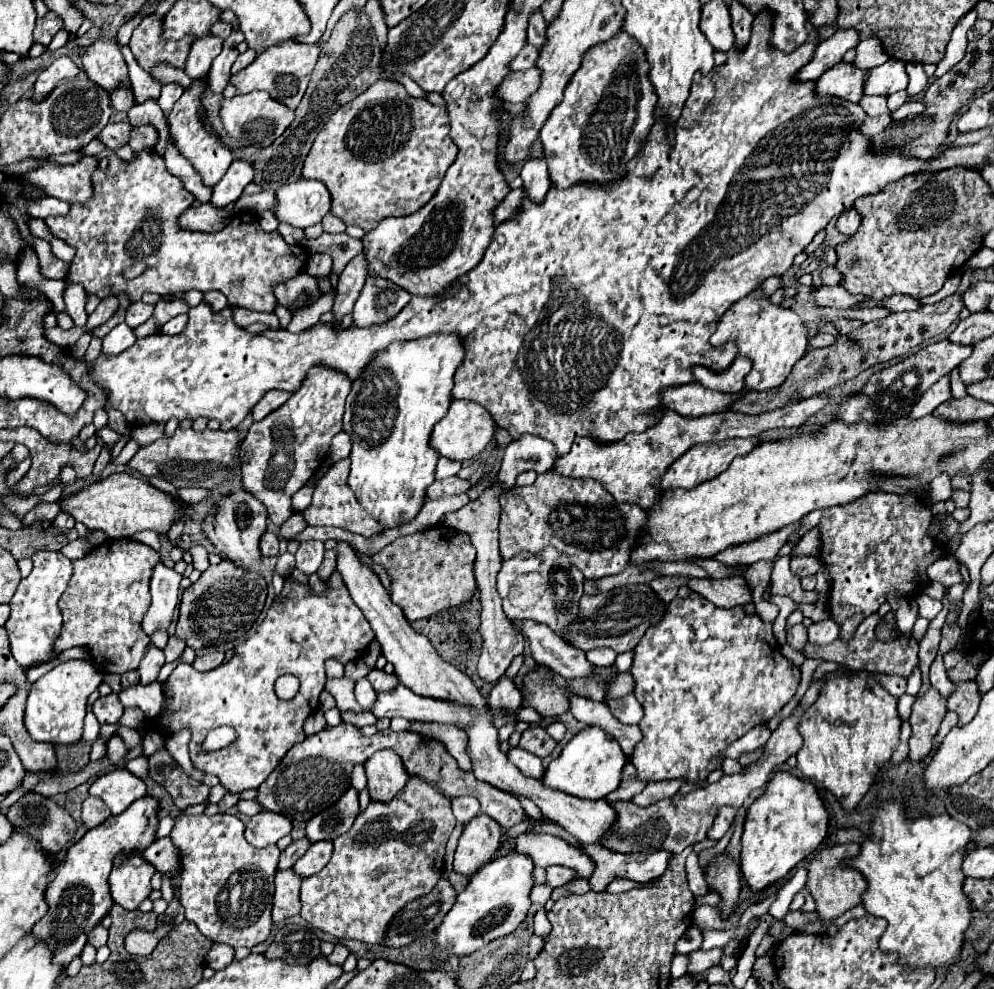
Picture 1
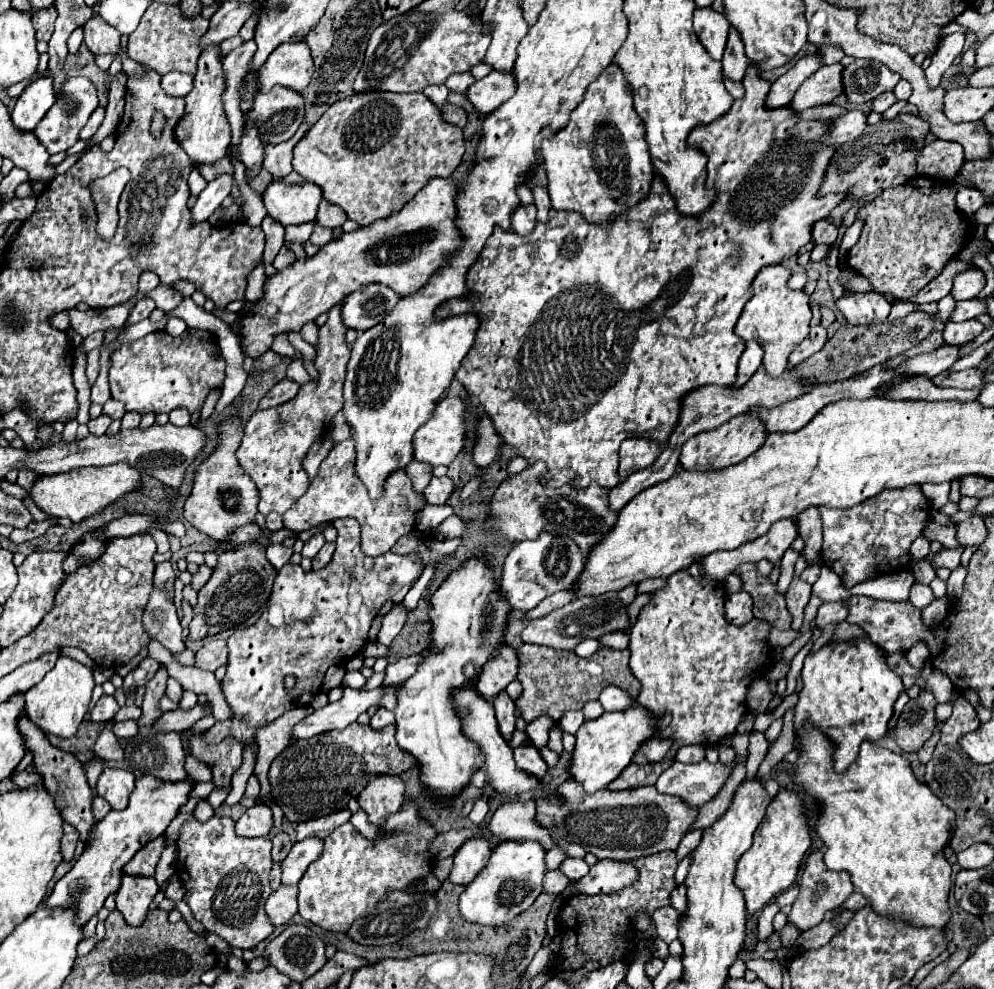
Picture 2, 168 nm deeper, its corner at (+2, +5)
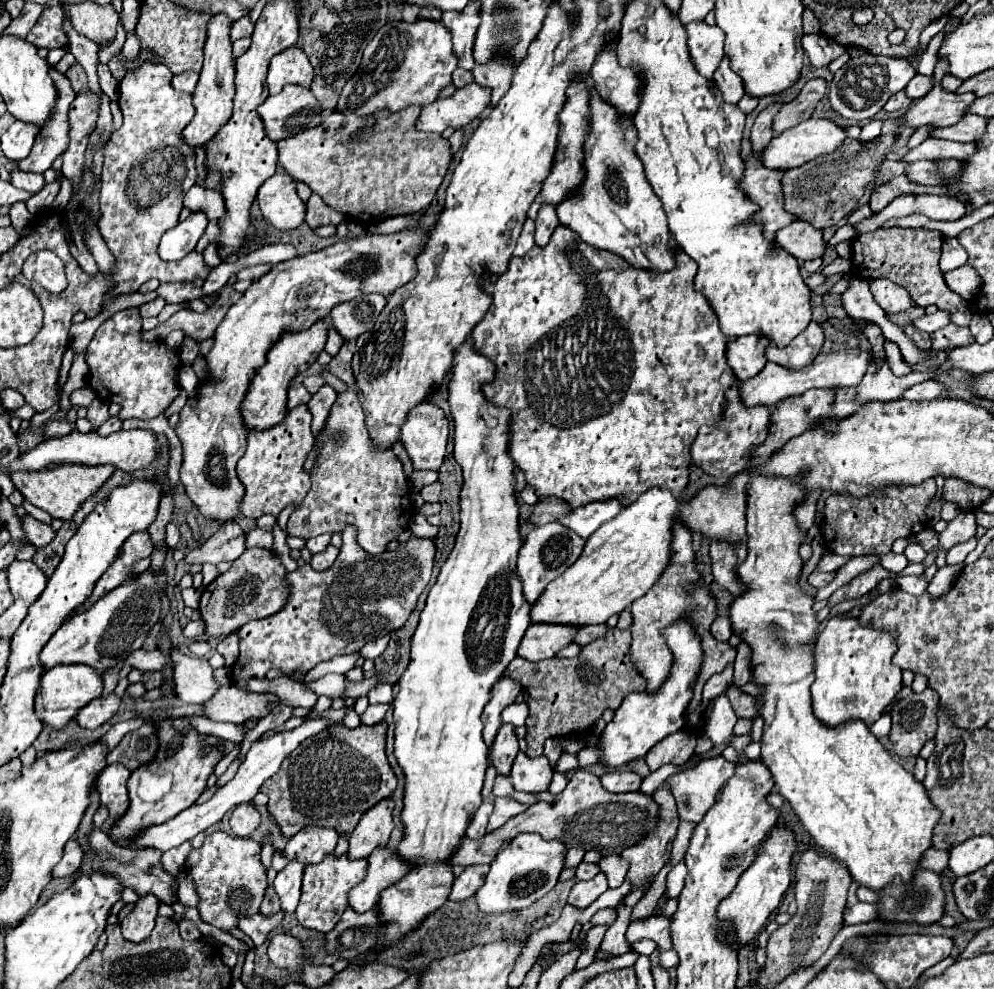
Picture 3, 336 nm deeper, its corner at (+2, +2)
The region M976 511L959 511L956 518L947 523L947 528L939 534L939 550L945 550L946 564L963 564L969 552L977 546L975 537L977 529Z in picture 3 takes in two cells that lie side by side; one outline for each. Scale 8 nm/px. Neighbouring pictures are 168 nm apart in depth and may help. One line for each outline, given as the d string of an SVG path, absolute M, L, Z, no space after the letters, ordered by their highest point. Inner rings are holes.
M959 511L956 518L947 523L947 528L939 534L939 550L948 551L956 544L966 542L976 534L976 511Z
M973 536L969 540L963 543L956 544L955 546L951 547L946 553L946 564L956 565L956 564L963 564L965 558L969 552L972 552L975 546L977 546L977 538Z

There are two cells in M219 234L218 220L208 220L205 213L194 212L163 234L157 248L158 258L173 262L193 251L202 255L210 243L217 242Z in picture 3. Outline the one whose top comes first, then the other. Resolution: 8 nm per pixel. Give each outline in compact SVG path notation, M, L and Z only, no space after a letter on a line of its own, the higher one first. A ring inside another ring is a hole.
M194 212L185 221L178 222L161 237L157 248L158 258L164 262L179 261L195 251L208 222L203 212Z
M209 220L207 228L205 228L205 232L203 233L203 236L199 238L200 240L195 247L195 252L199 254L201 253L201 255L210 243L217 242L217 238L219 238L219 234L221 234L221 231L219 230L219 221Z

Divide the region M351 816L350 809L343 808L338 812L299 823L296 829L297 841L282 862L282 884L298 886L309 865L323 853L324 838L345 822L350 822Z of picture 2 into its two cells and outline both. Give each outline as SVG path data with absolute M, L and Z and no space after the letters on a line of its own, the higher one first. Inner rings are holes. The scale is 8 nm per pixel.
M343 808L338 812L329 813L329 815L317 817L314 820L303 821L299 823L296 832L296 839L302 840L309 837L319 837L324 839L329 836L337 827L344 825L345 822L350 822L352 813L350 809Z
M309 837L297 840L282 862L282 884L298 886L309 865L323 853L324 839Z

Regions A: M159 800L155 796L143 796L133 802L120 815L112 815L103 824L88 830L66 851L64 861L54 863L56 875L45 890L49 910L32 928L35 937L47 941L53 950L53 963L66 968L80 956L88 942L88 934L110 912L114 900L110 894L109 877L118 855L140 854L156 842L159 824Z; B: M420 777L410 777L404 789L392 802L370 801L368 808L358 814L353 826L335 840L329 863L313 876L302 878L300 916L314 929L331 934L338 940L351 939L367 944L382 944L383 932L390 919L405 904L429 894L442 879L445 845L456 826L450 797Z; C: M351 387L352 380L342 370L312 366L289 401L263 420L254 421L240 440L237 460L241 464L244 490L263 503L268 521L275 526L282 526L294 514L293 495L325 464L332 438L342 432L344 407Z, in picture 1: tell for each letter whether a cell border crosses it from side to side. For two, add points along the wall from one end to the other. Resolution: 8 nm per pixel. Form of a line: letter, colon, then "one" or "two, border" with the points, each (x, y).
A: one
B: one
C: one

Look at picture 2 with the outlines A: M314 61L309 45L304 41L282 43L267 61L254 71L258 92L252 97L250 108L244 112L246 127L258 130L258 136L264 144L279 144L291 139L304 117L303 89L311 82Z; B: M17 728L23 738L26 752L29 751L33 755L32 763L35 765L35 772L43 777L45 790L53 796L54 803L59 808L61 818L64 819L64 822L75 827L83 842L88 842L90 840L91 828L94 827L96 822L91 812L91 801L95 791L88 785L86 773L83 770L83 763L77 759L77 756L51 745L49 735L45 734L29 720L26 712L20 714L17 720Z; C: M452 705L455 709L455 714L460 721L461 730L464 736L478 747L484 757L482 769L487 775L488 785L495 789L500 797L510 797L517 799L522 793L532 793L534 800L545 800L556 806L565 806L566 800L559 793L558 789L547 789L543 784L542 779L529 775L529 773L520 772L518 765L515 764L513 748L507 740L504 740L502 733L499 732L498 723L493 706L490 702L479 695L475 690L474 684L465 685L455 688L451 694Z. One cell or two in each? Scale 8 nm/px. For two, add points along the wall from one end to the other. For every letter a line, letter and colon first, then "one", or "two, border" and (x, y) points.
A: two, border (258, 92), (267, 91), (275, 84), (279, 84), (300, 93)
B: one
C: one

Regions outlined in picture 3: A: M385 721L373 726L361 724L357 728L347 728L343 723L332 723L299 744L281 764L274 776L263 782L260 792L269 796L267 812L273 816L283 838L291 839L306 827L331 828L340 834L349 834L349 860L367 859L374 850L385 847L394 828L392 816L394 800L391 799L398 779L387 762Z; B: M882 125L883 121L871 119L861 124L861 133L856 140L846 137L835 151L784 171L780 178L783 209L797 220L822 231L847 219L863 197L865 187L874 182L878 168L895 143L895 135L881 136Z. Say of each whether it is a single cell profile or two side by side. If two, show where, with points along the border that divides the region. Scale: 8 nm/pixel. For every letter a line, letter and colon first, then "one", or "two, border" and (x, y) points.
A: two, border (390, 797), (375, 803), (358, 820), (350, 835)
B: two, border (880, 135), (866, 143), (856, 140)

